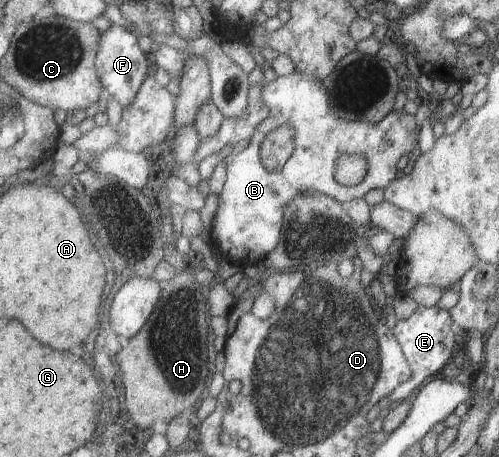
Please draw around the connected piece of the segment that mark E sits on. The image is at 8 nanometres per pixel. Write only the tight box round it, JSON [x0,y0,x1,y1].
[389,306,457,405]

